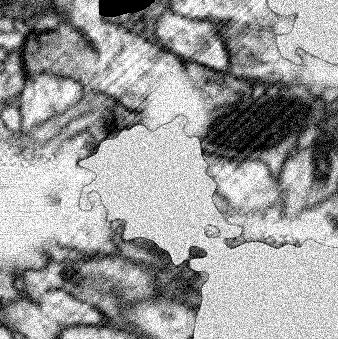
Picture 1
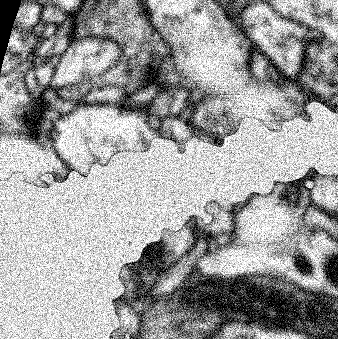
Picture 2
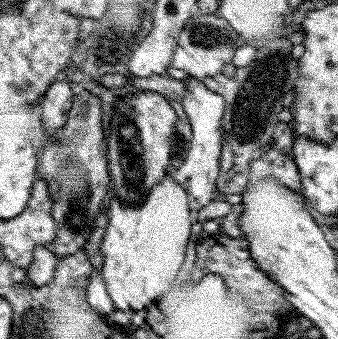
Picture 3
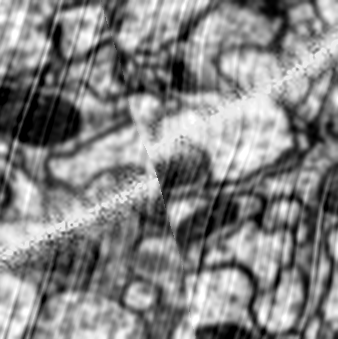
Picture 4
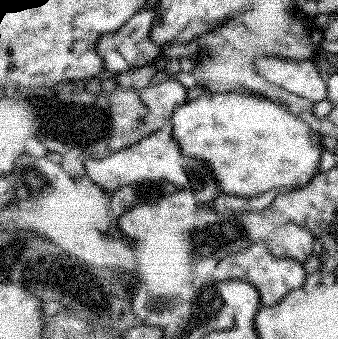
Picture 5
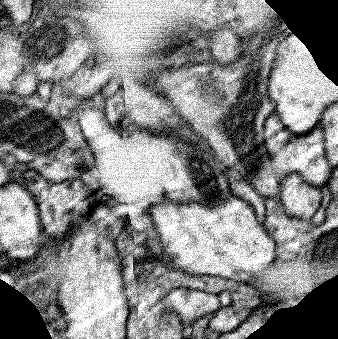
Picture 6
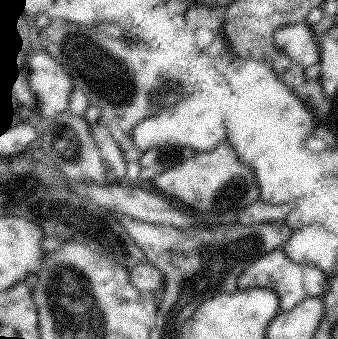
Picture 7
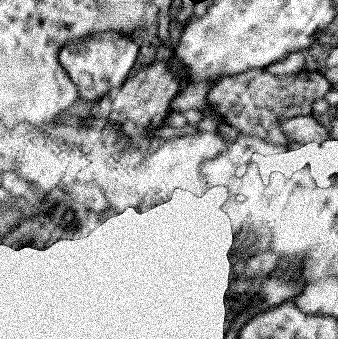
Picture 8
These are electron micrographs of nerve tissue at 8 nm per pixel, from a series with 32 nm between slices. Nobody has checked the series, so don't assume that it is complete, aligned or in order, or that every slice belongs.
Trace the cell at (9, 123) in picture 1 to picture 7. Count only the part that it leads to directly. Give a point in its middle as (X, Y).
(332, 59)

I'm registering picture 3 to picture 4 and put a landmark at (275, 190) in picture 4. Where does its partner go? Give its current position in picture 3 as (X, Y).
(68, 268)

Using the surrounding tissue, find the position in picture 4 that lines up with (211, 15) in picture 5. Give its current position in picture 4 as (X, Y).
(178, 23)

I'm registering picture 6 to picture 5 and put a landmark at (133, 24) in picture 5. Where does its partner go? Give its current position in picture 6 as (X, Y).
(46, 213)

